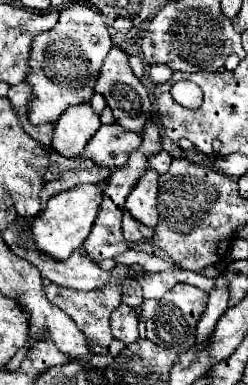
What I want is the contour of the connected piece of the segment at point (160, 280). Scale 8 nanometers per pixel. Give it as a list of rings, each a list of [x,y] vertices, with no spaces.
[[[176,269],[176,271],[162,271],[162,273],[146,273],[140,279],[140,285],[142,285],[146,299],[160,299],[168,289],[172,289],[176,281],[192,283],[204,291],[212,291],[212,283],[216,283],[216,279],[208,279],[200,273]]]

